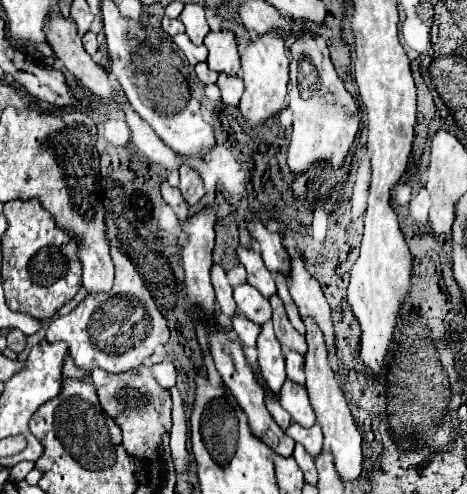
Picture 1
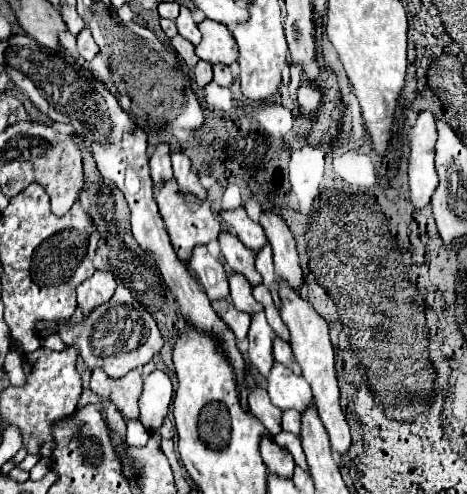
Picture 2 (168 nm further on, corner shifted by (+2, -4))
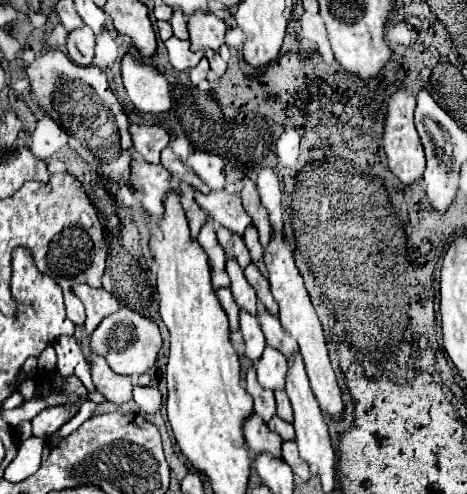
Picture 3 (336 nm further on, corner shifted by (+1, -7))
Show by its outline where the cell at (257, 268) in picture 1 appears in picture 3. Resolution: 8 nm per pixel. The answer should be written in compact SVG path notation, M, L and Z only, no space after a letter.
M218 227L216 233L218 233L218 241L224 247L226 255L234 257L240 263L240 267L244 269L250 263L250 253L246 251L246 245L244 245L242 237L240 235L234 235L234 233L230 233L230 231L222 229L222 227Z

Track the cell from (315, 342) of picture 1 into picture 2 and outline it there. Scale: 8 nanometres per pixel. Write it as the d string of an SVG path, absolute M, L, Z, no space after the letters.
M279 282L279 292L281 292L281 318L285 322L285 326L291 332L291 348L295 354L297 364L303 370L303 378L311 384L313 388L313 398L315 398L315 406L319 412L319 418L325 426L325 430L329 432L329 440L331 440L331 450L337 456L343 456L349 448L351 448L351 432L349 432L349 424L345 420L345 414L339 406L339 388L337 388L337 374L335 374L335 360L333 360L333 346L329 342L329 326L327 322L313 310L313 306L301 298L295 290L291 290L287 284Z

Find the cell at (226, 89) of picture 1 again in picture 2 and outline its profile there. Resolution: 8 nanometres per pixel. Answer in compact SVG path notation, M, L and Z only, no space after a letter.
M213 66L213 80L217 82L217 84L221 84L221 86L225 86L225 88L231 88L231 84L233 84L233 76L231 76L231 70L229 70L229 66Z

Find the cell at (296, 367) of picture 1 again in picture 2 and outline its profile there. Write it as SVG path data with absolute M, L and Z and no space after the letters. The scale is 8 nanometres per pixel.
M275 338L275 340L273 340L273 356L275 356L277 362L285 364L287 368L293 368L293 370L297 368L297 366L295 366L293 352L291 352L291 346L289 346L285 340L281 340L281 338Z

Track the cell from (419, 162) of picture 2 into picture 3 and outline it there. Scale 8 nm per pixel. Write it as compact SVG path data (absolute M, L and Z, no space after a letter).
M398 89L396 93L390 95L390 99L386 103L386 113L384 113L382 149L388 157L390 171L406 185L422 179L422 173L424 173L424 149L420 145L420 137L414 127L414 105L416 105L414 95L404 89Z

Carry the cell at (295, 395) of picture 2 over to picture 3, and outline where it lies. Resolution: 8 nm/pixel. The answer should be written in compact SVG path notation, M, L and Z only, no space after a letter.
M266 345L262 357L258 359L258 363L254 363L256 371L258 371L258 381L262 387L266 389L284 389L284 377L286 377L286 357Z

